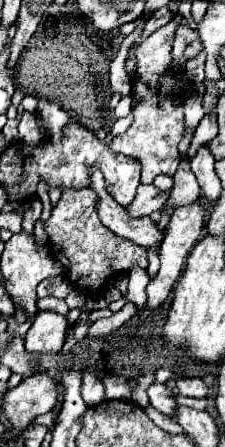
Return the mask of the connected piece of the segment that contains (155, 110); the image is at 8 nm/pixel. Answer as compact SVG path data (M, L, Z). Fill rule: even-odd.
M170 21L158 27L152 35L144 37L138 45L132 45L128 53L136 59L136 71L132 75L132 125L126 133L110 141L110 149L124 153L142 163L142 183L152 183L156 175L174 175L180 163L178 143L186 133L184 125L184 95L192 89L192 81L184 77L182 71L172 71L172 41L176 23ZM172 75L180 77L180 91L172 91Z

